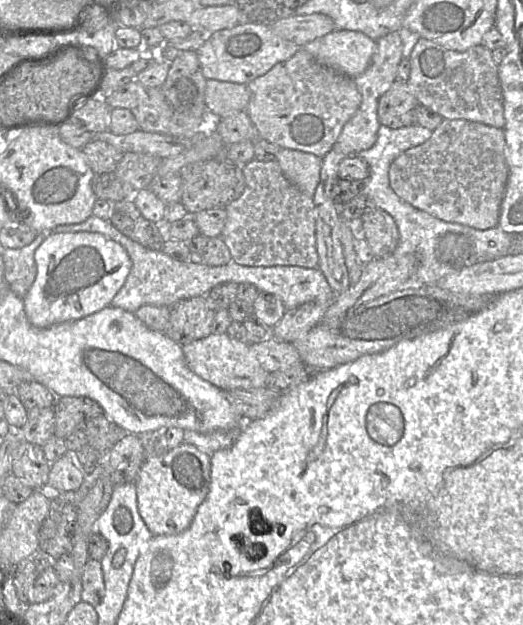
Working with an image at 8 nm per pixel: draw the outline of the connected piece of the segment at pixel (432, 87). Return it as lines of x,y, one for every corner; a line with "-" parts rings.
420,38
409,60
411,70
407,83
419,104
445,119
470,120
491,127
504,128
499,66
493,60
492,51
479,44
466,51
458,52

